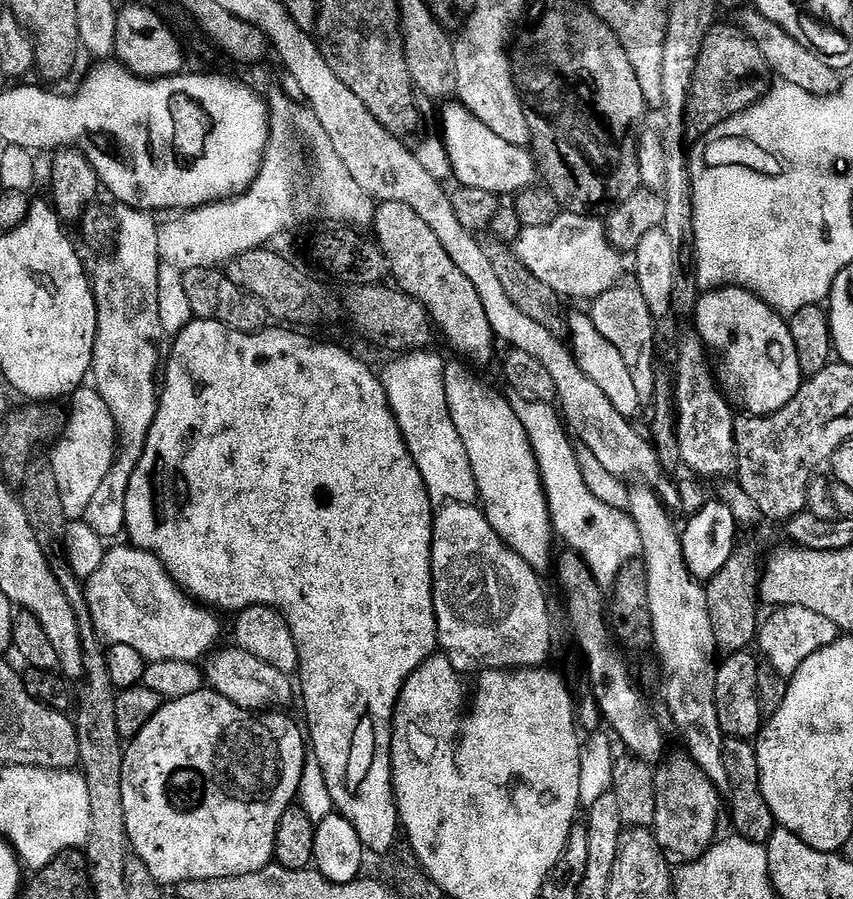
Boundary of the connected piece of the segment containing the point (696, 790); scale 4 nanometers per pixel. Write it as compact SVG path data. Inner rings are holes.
M682 754L669 760L666 776L656 776L655 788L657 809L653 829L660 831L658 836L662 851L673 855L691 854L694 857L704 853L718 834L716 826L720 816L721 791L706 776L700 765Z

